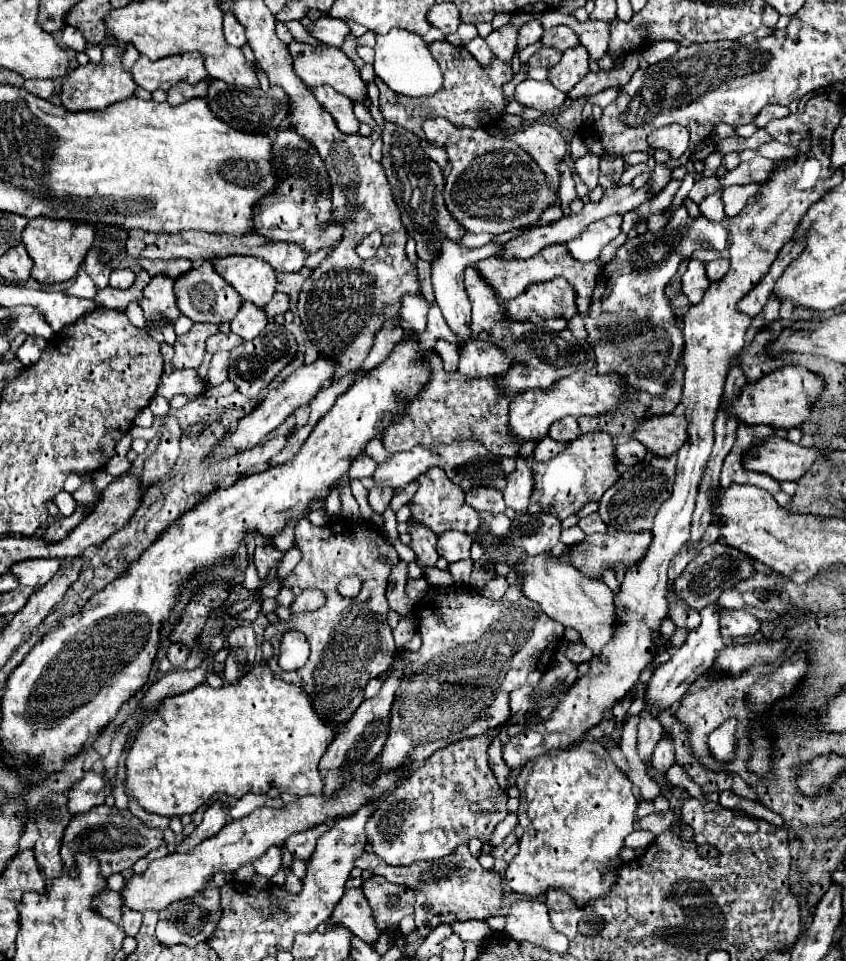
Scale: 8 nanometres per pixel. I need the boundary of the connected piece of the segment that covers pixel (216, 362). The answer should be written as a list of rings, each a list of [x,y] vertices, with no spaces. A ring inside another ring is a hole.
[[[215,352],[209,372],[207,372],[207,382],[209,388],[219,386],[227,380],[227,368],[229,368],[229,352]]]

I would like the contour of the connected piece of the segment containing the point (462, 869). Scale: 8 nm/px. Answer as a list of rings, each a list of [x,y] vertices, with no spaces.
[[[459,846],[453,854],[441,860],[431,862],[417,862],[409,866],[389,866],[385,864],[377,854],[363,852],[357,862],[357,868],[369,870],[371,874],[381,874],[393,884],[407,886],[415,892],[415,934],[419,938],[427,938],[439,924],[453,924],[457,920],[481,920],[485,922],[489,916],[495,916],[501,912],[503,902],[503,886],[501,886],[501,874],[495,870],[485,870],[477,858],[471,856],[467,846]]]

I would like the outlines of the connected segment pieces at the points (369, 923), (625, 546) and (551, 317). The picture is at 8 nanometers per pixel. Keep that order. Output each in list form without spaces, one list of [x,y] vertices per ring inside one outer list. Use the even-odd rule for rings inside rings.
[[[361,888],[347,890],[345,896],[337,902],[337,908],[333,910],[329,920],[333,924],[341,924],[341,926],[349,928],[355,936],[359,936],[367,944],[377,942],[381,936],[373,910],[369,908]]]
[[[643,530],[643,532],[615,532],[615,534],[593,534],[587,536],[583,542],[571,546],[567,552],[563,552],[561,556],[565,556],[565,560],[571,560],[571,564],[575,564],[577,570],[585,572],[587,576],[593,578],[601,578],[605,570],[617,570],[621,568],[621,572],[625,572],[627,568],[637,566],[637,562],[643,560],[645,550],[649,550],[649,544],[653,542],[653,534],[651,530]]]
[[[549,280],[545,284],[533,284],[529,290],[525,290],[521,296],[513,298],[511,302],[503,302],[503,308],[507,310],[511,320],[529,320],[535,324],[541,324],[543,328],[549,330],[565,330],[567,322],[577,314],[577,292],[569,288],[567,280]]]

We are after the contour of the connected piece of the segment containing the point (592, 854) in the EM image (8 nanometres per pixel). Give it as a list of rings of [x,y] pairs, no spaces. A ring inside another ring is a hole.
[[[583,740],[583,744],[567,750],[547,752],[525,764],[515,784],[521,790],[517,816],[525,834],[519,840],[519,854],[505,870],[505,882],[509,888],[533,900],[543,896],[549,888],[561,888],[577,906],[585,906],[593,898],[609,896],[617,879],[615,868],[621,862],[619,852],[625,846],[625,838],[633,832],[639,802],[631,790],[631,780],[615,768],[603,742]]]

